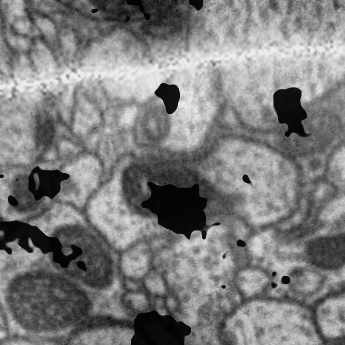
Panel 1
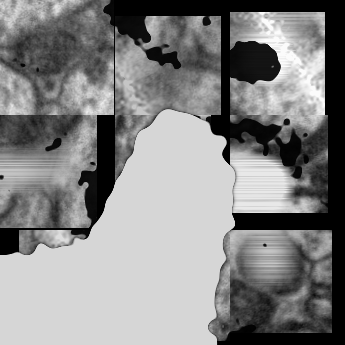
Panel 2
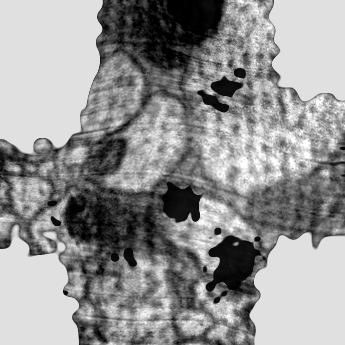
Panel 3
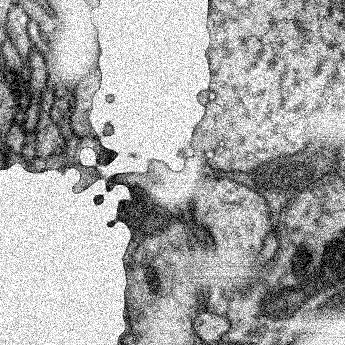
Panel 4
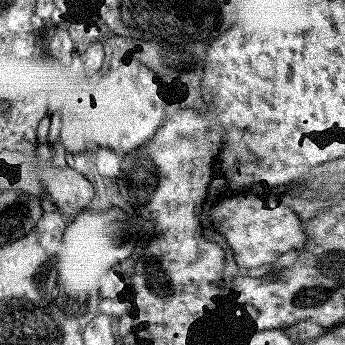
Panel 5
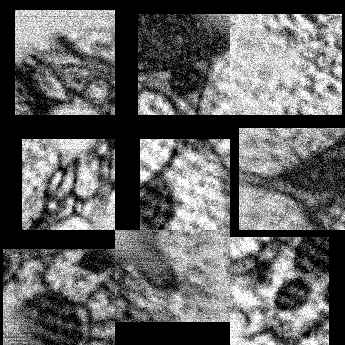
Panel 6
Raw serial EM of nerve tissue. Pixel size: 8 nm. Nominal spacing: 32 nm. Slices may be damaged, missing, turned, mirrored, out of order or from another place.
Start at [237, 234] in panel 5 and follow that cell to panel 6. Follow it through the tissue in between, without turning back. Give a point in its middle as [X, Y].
[273, 222]

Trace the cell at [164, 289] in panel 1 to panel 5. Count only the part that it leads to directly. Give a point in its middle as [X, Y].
[113, 307]

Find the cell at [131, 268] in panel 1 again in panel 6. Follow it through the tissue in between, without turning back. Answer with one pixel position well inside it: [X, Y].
[105, 306]

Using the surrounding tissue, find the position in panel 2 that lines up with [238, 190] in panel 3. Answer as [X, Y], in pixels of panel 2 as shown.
[6, 45]

